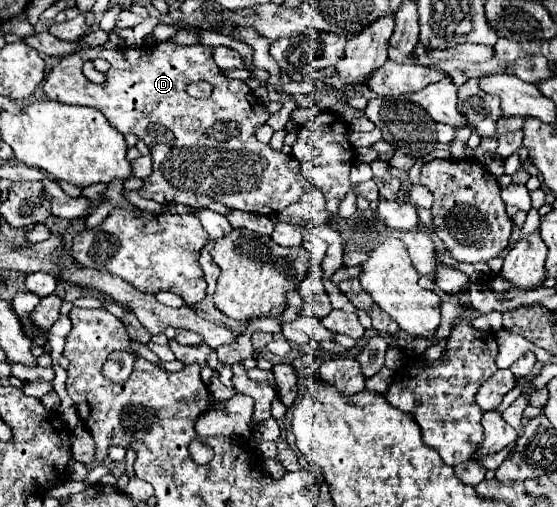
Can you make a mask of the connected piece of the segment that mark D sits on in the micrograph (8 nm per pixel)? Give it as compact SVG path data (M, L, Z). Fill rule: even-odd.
M171 40L159 42L157 46L145 48L121 48L121 50L105 50L105 48L83 48L83 52L75 52L75 56L63 58L45 78L43 96L47 100L55 100L61 104L73 106L93 106L105 114L109 124L117 128L121 134L135 134L141 138L147 148L151 148L153 158L153 174L145 180L141 188L141 196L147 200L155 200L159 204L187 204L193 208L209 206L211 202L221 202L229 208L237 208L251 214L277 214L299 198L313 186L299 168L299 162L293 156L287 156L279 150L273 150L267 144L261 144L255 138L255 130L263 126L269 118L263 102L253 98L249 86L241 80L229 80L223 76L223 70L213 62L213 48L203 44L179 46ZM87 58L105 58L111 68L107 72L105 84L89 82L81 66ZM205 80L213 86L213 94L207 100L191 98L187 94L187 86L191 82Z

